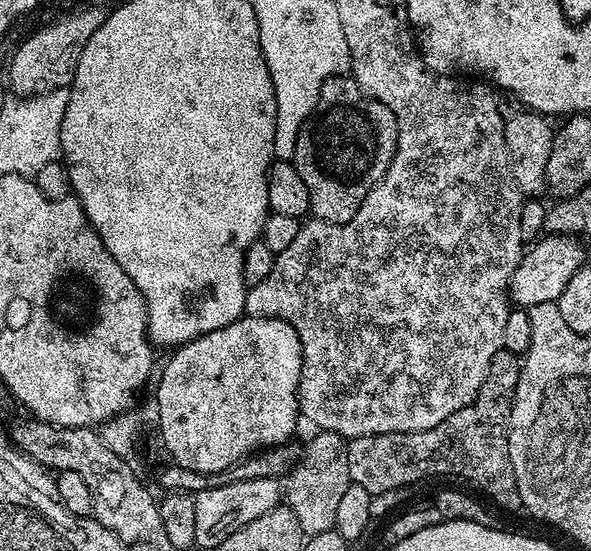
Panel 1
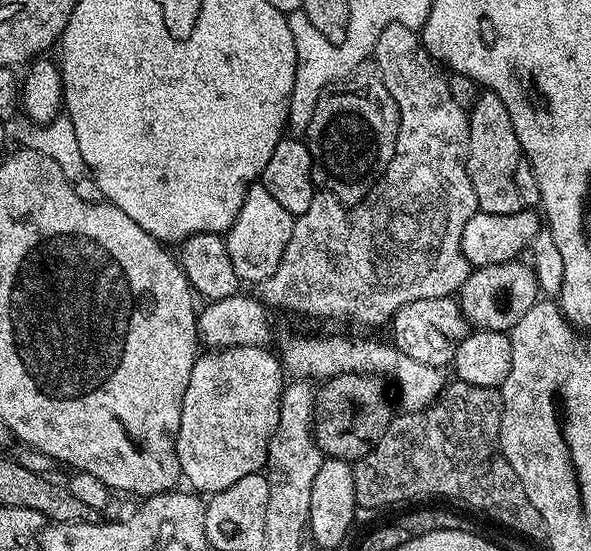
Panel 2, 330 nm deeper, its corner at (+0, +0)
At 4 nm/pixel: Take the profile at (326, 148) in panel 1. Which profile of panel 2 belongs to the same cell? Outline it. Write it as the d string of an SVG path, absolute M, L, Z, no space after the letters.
M353 75L332 84L318 98L314 118L306 133L312 155L312 182L317 189L334 194L345 206L359 204L394 158L400 115L398 106L379 75Z

